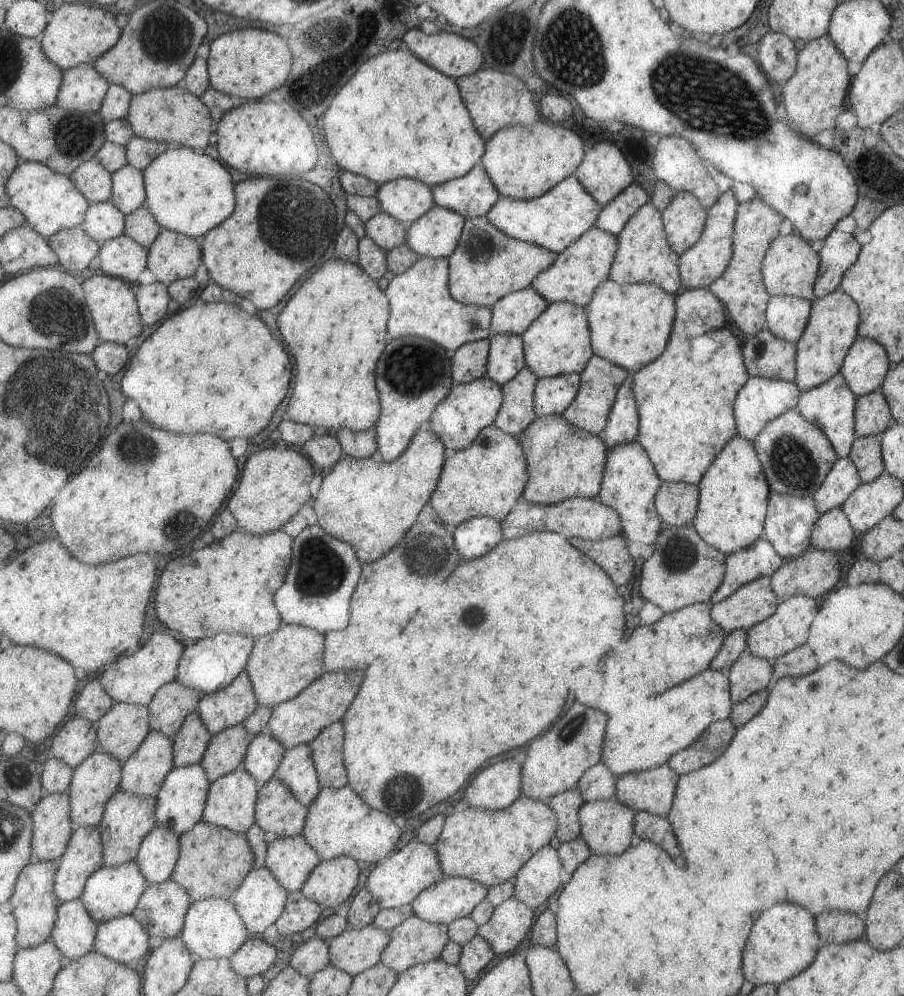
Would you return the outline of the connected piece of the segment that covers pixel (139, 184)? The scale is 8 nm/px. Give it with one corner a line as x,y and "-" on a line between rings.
133,165
120,168
114,176
113,202
126,214
146,205
145,172

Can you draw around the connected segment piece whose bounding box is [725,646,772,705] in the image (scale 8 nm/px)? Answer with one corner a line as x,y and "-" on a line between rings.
746,646
725,675
730,686
730,701
734,705
771,685
772,666
767,660
753,656

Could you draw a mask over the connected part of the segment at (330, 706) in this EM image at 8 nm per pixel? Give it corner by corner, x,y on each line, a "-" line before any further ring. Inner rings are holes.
339,672
323,673
310,687
307,687
294,699
274,706
268,731
283,744
286,749
299,745
311,744
318,736
337,721
342,721
353,700
359,694
359,688
365,680
365,672

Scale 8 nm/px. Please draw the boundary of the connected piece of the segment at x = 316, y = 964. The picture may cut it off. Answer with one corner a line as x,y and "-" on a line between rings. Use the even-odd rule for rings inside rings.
316,935
301,944
293,954
291,966
304,976
313,978
317,972
331,965
330,944
325,938

